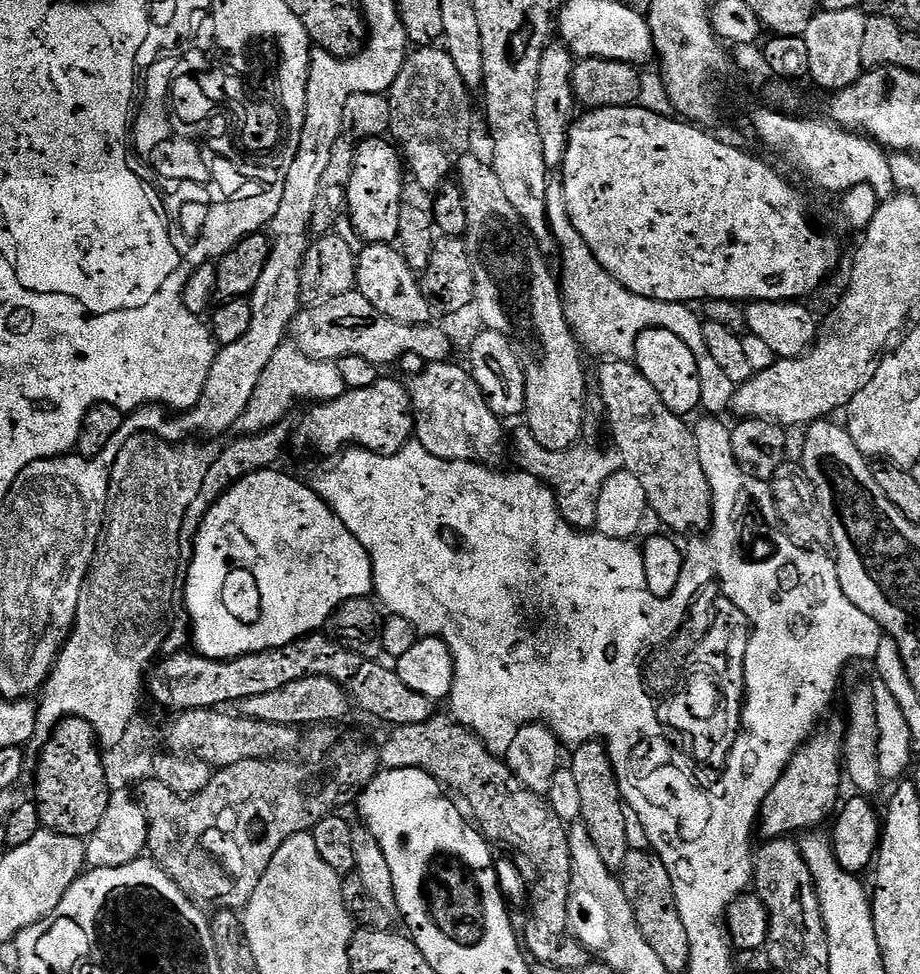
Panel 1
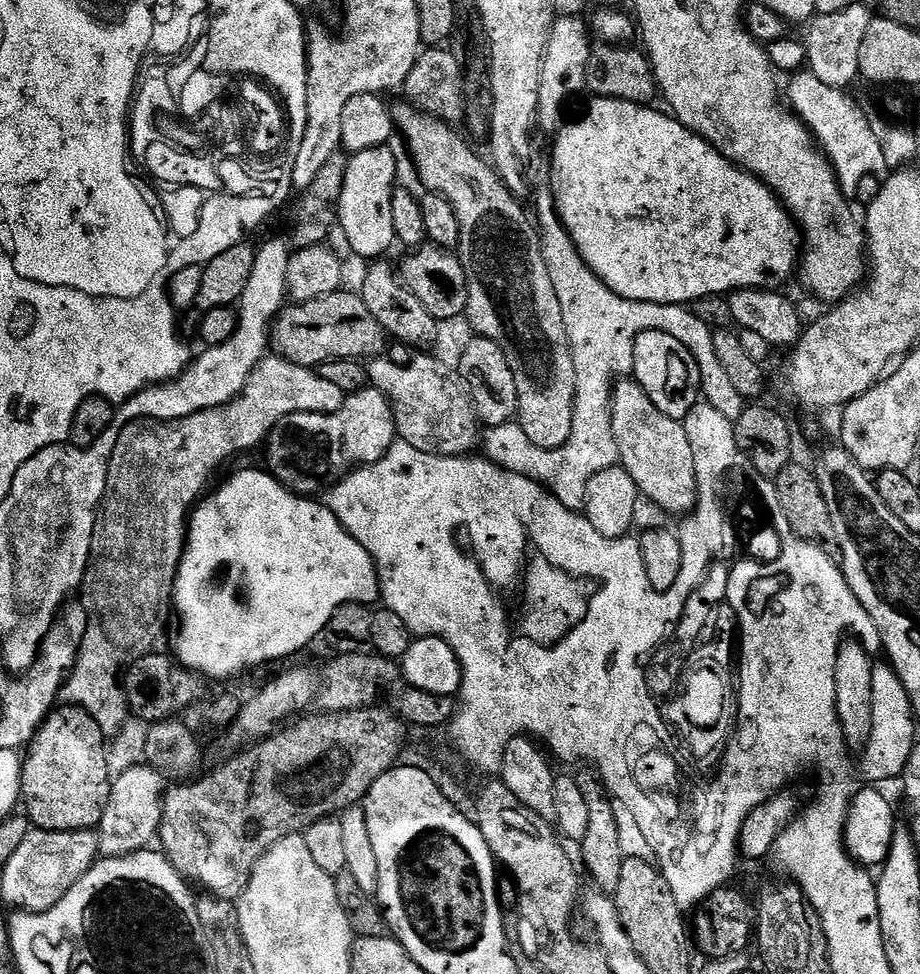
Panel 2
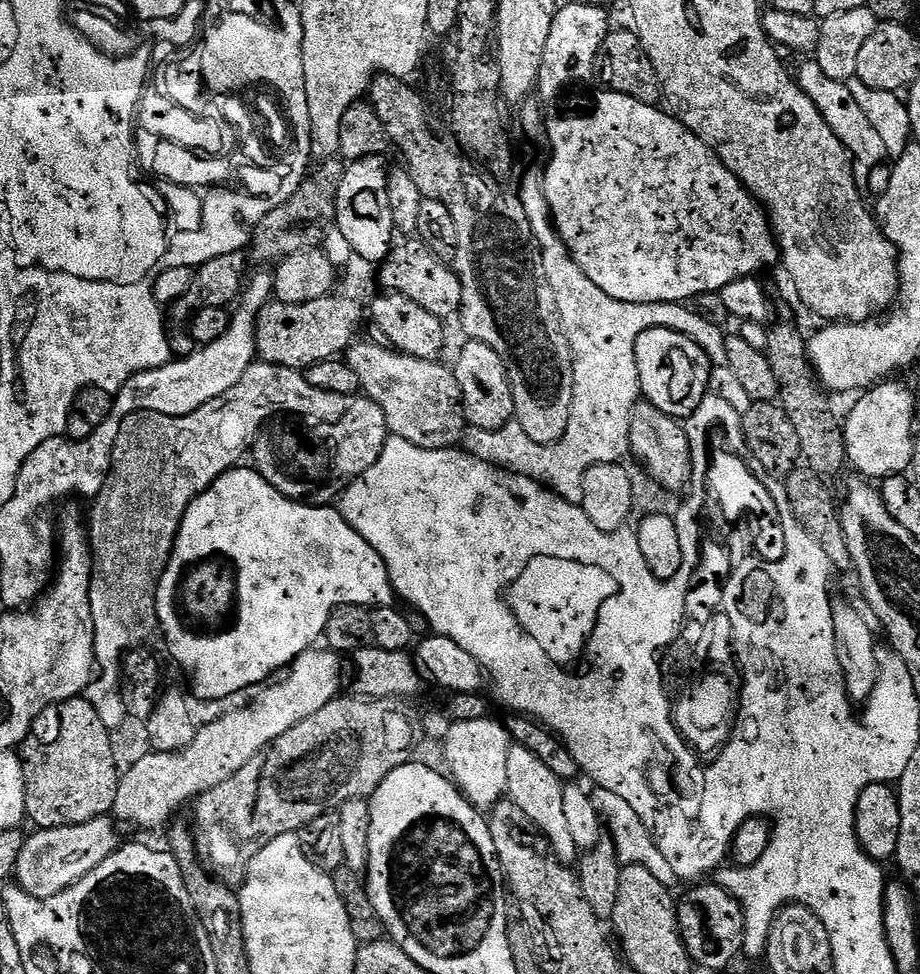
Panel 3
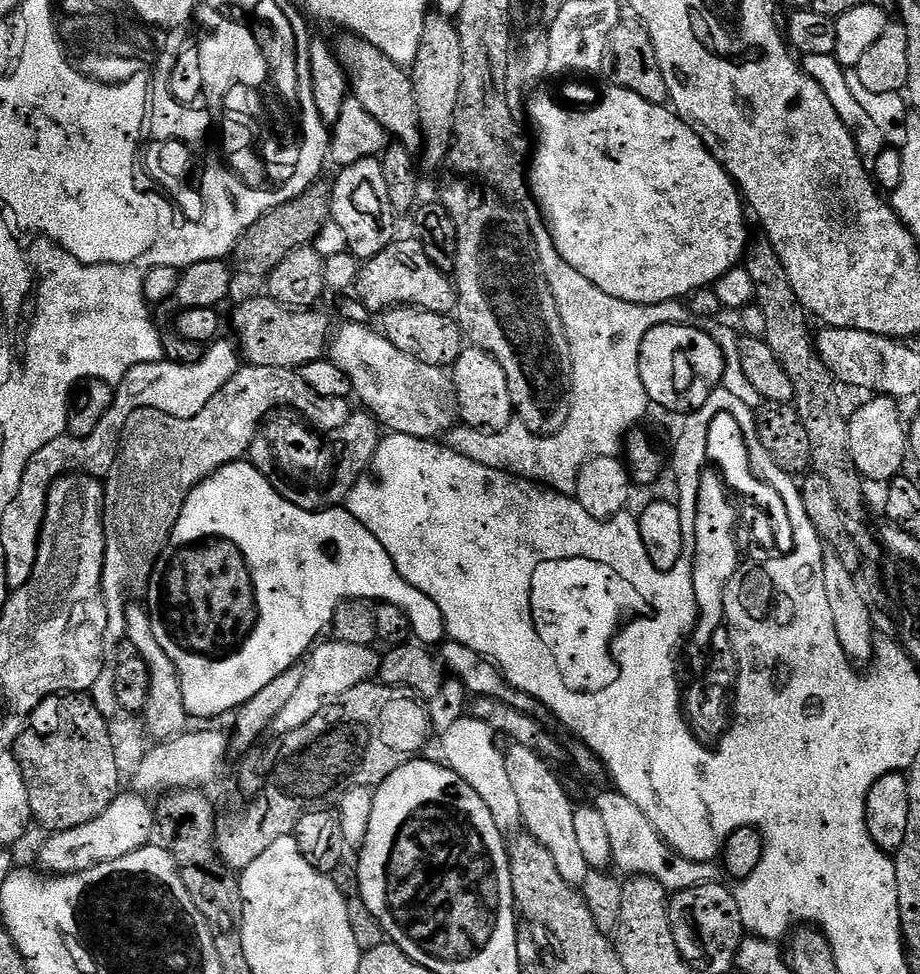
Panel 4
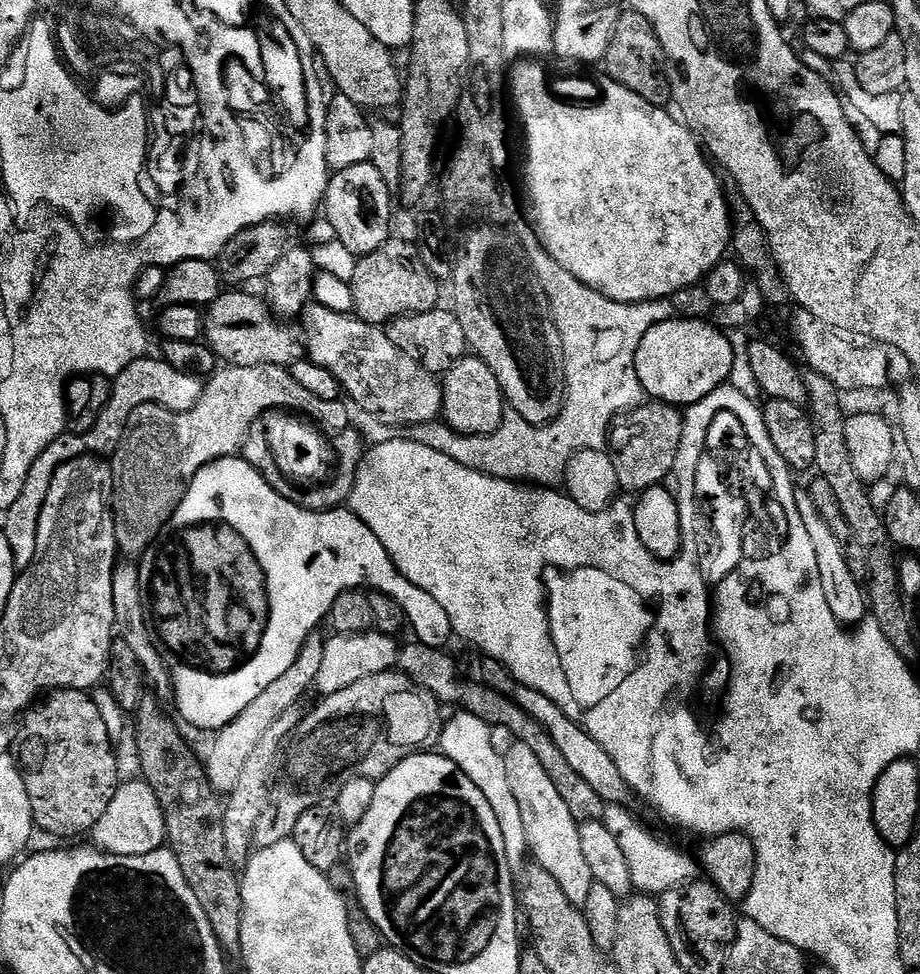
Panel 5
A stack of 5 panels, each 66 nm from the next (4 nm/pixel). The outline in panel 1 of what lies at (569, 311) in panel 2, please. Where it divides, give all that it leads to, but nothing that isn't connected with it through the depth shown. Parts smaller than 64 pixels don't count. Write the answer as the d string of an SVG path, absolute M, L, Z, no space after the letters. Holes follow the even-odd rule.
M549 183L548 189L546 190L546 214L548 215L548 225L556 239L558 257L560 256L558 283L564 298L564 313L568 315L568 324L571 326L572 333L575 334L576 342L580 345L581 349L587 355L589 352L592 356L600 356L599 358L632 360L636 355L636 340L640 336L640 333L645 332L648 328L665 328L666 330L670 330L675 336L682 338L682 342L686 342L690 346L693 354L696 355L698 370L700 371L700 383L702 385L703 411L708 411L708 414L716 418L723 417L725 415L723 412L725 411L727 413L732 407L732 399L734 398L738 385L730 382L730 378L726 378L726 374L718 366L718 362L714 362L714 358L710 355L710 349L706 346L704 324L702 323L701 317L697 313L696 317L691 312L691 307L688 304L671 304L670 302L662 302L661 300L642 298L638 294L626 290L626 286L619 284L600 265L598 258L594 258L590 246L586 246L586 238L582 238L582 234L578 234L578 230L574 228L574 222L566 210L563 183ZM520 426L516 433L511 433L510 444L516 447L516 460L521 469L536 476L548 485L560 507L560 515L566 518L571 528L577 530L592 530L596 527L598 514L598 494L606 482L616 472L624 468L624 460L615 450L603 452L592 444L581 442L575 448L568 448L564 452L546 450L534 438L534 434L527 426Z

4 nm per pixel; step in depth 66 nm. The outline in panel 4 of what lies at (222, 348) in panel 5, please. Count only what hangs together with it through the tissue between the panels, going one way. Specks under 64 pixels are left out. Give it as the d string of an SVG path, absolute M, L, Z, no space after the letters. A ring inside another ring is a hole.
M267 294L242 301L232 316L232 328L240 335L238 351L241 357L251 366L293 370L321 359L326 352L330 327L328 328L327 314L316 311L320 310L288 308Z

